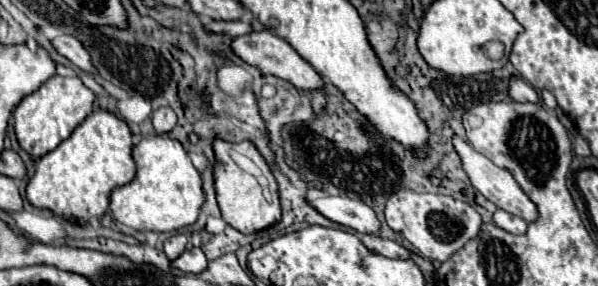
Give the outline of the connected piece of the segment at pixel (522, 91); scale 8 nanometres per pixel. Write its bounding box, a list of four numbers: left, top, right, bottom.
[507,75,539,103]

